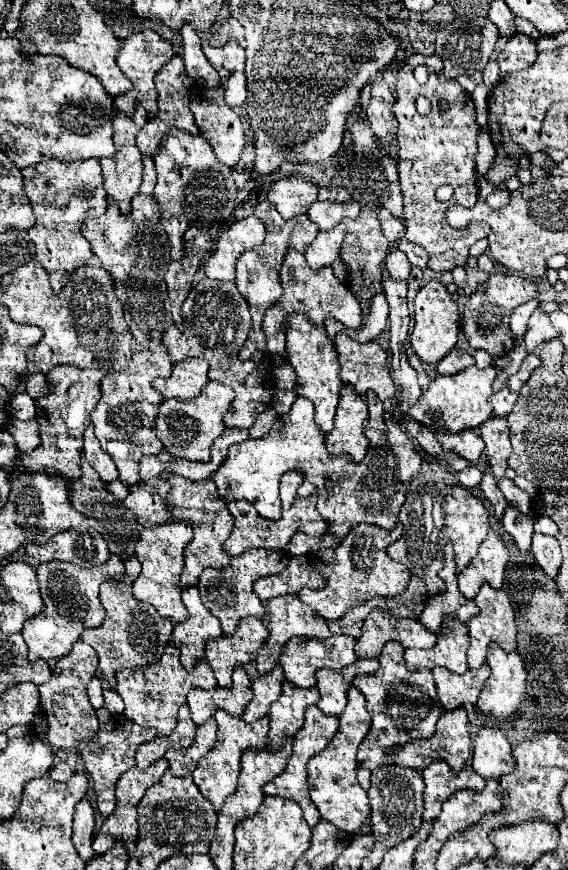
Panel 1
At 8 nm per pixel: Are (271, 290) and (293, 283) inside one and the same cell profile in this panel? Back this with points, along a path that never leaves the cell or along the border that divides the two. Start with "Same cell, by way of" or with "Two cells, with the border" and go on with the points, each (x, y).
Two cells, with the border (273, 356), (268, 351), (266, 336), (262, 331), (262, 323), (266, 311), (283, 297), (280, 271), (289, 250), (305, 254)

